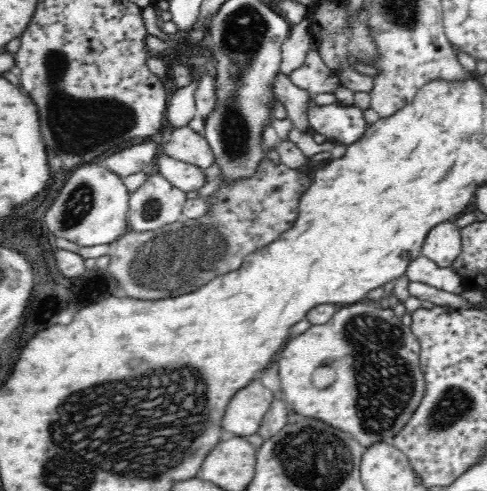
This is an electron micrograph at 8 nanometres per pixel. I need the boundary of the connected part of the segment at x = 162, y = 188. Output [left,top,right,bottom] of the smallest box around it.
[128,174,186,233]

